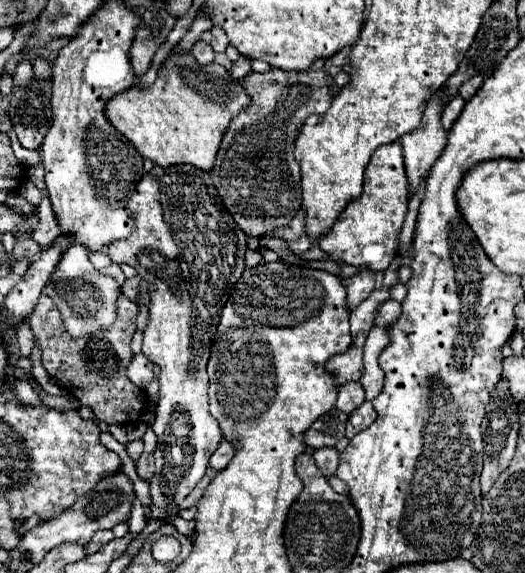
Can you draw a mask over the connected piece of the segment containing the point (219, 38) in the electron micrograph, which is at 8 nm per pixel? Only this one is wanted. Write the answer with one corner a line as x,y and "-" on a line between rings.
213,27
213,29
211,29
211,35
213,35
213,39
211,39
213,51
215,51
215,53
223,53
225,47
229,45
229,43
227,43
227,35
225,35
219,27

